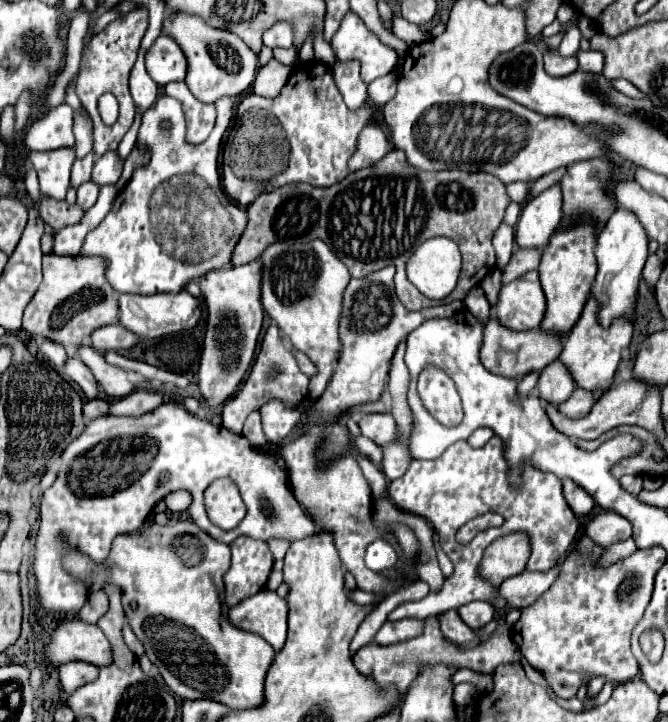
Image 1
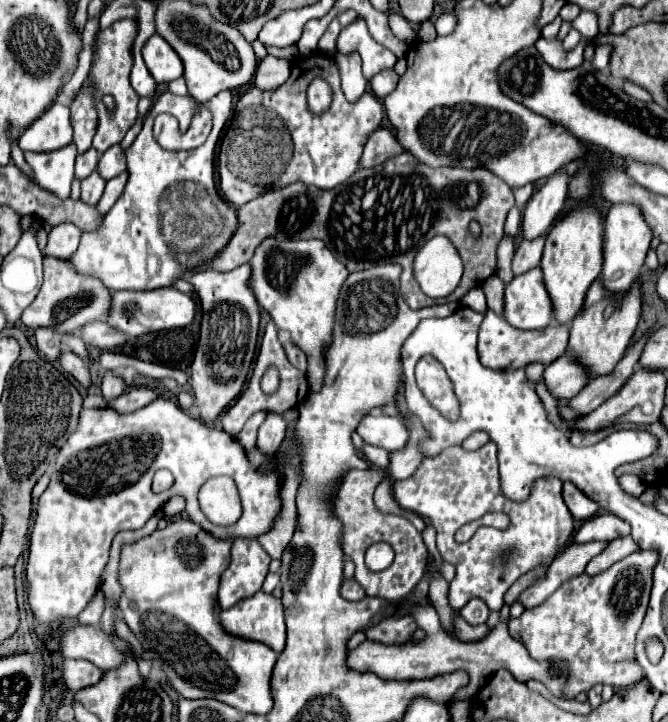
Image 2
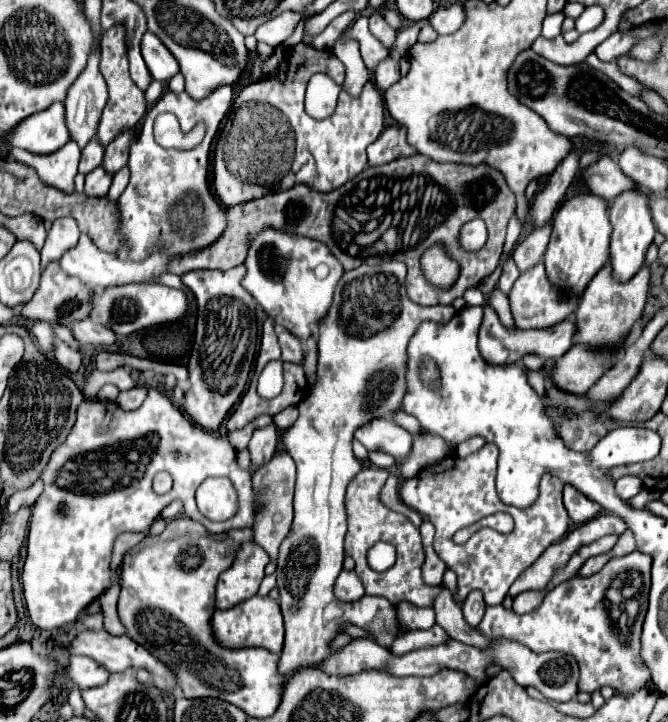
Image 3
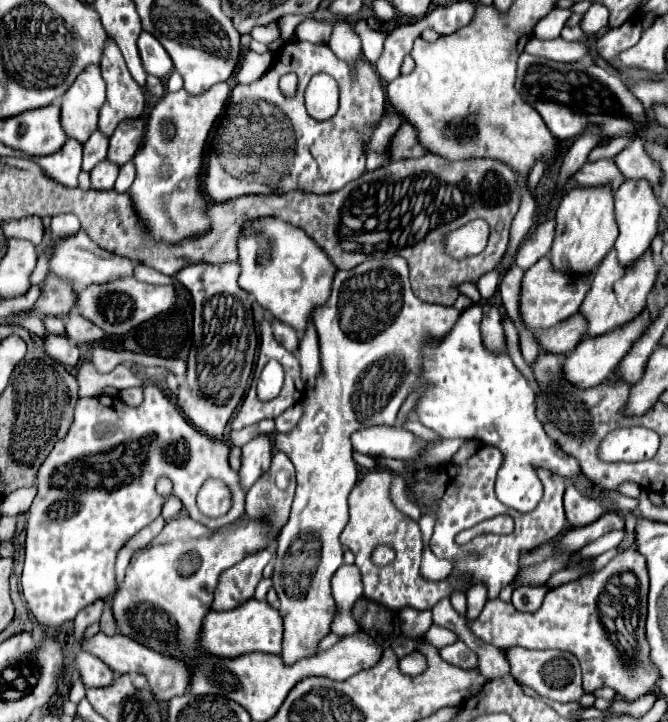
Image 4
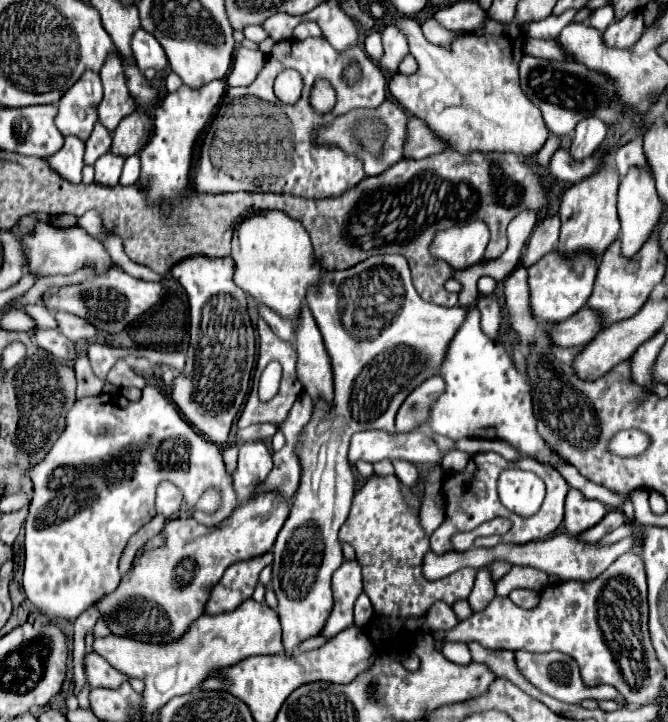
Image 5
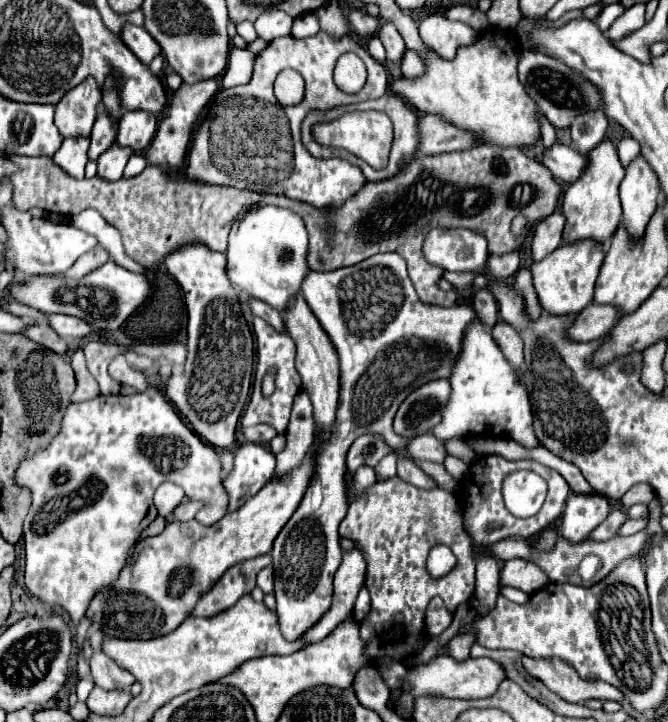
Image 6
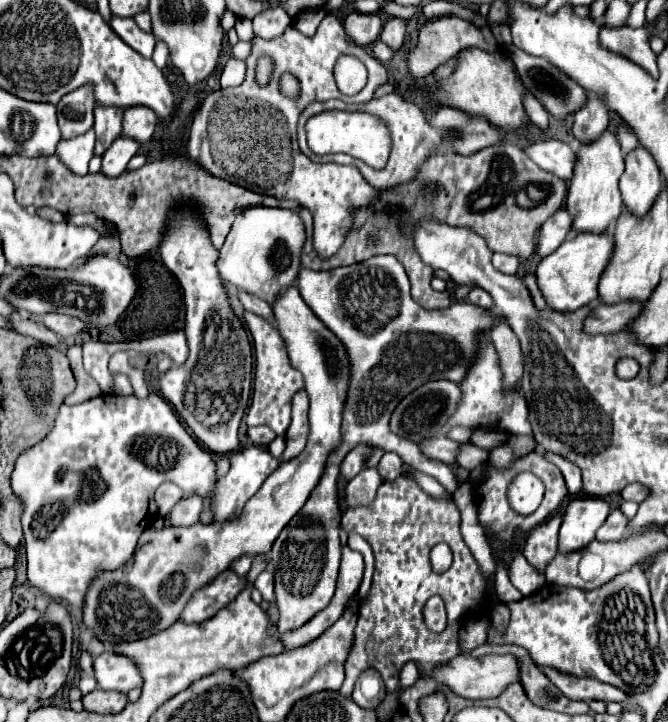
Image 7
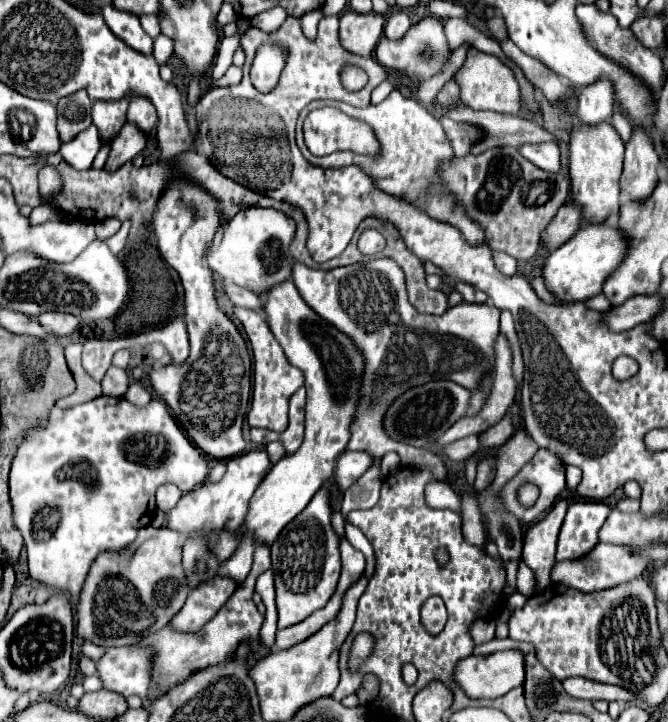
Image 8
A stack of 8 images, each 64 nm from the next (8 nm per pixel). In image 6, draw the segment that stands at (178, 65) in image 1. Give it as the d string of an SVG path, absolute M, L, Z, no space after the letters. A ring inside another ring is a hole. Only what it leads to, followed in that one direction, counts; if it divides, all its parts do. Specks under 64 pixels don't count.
M126 24L122 30L122 40L124 44L136 54L136 58L140 62L144 62L146 66L162 52L160 46L156 44L156 40L144 30L144 28L136 28L132 24Z

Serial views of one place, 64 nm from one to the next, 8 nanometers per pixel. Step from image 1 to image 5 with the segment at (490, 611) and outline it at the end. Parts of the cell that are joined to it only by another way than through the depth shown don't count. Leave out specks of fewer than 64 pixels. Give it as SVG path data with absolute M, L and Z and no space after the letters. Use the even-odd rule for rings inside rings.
M482 568L482 570L476 574L474 588L472 588L470 596L468 596L468 602L470 602L472 612L480 612L482 608L486 608L488 602L490 602L494 596L496 596L496 594L494 594L494 582L490 580L488 570Z

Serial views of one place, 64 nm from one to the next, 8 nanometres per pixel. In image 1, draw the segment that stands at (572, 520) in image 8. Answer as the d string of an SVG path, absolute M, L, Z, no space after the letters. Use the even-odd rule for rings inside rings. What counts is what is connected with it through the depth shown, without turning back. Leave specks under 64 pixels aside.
M562 480L562 484L564 484L564 498L568 506L576 512L576 516L584 516L594 508L594 500L592 496L588 496L588 492L584 492L584 488L580 488L572 480Z

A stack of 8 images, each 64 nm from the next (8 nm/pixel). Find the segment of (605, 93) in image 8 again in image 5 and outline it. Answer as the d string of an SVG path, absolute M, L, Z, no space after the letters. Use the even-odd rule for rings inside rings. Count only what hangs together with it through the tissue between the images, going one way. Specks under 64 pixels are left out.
M584 118L576 126L570 146L570 156L574 160L584 160L592 156L592 152L602 144L604 136L606 136L606 126L600 118Z

